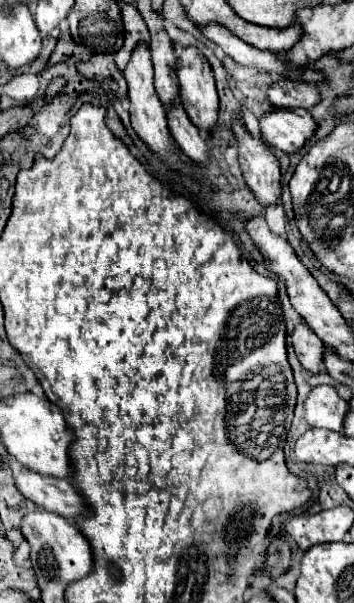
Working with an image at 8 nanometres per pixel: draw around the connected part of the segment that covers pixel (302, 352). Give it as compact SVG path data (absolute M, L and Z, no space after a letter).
M305 323L295 327L295 331L293 331L293 347L295 347L295 353L297 353L299 361L301 361L301 365L309 373L319 373L321 371L325 347L323 347L323 341L319 341Z

